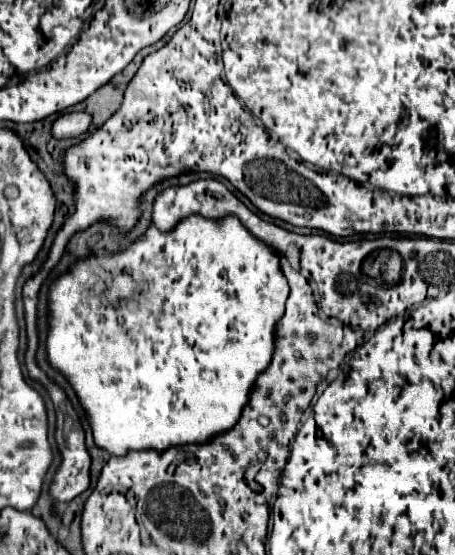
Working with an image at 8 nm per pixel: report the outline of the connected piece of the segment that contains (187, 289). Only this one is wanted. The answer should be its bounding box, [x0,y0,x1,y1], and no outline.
[47,216,289,456]

